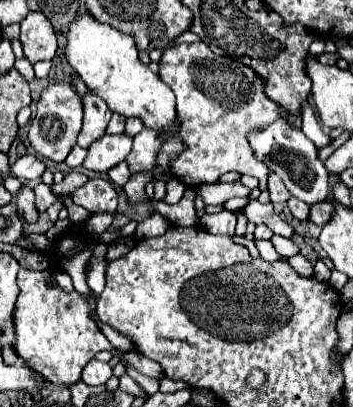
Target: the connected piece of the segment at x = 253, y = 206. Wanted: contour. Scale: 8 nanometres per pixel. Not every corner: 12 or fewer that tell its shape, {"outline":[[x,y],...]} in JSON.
{"outline":[[252,201],[248,221],[264,223],[274,235],[290,239],[294,229],[282,221],[272,203]]}

